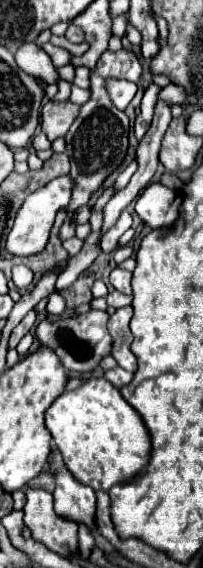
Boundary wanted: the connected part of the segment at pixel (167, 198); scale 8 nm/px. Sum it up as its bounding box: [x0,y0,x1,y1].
[136,183,182,229]

